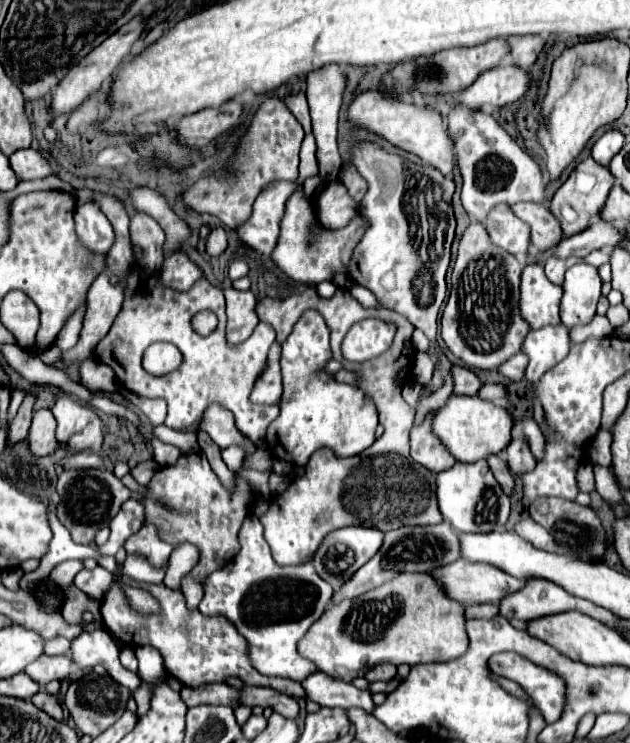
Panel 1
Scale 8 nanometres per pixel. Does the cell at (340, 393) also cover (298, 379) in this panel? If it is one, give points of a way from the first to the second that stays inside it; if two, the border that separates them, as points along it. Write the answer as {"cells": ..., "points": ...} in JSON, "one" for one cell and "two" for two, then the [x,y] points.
{"cells":"one","points":[[315,384]]}

